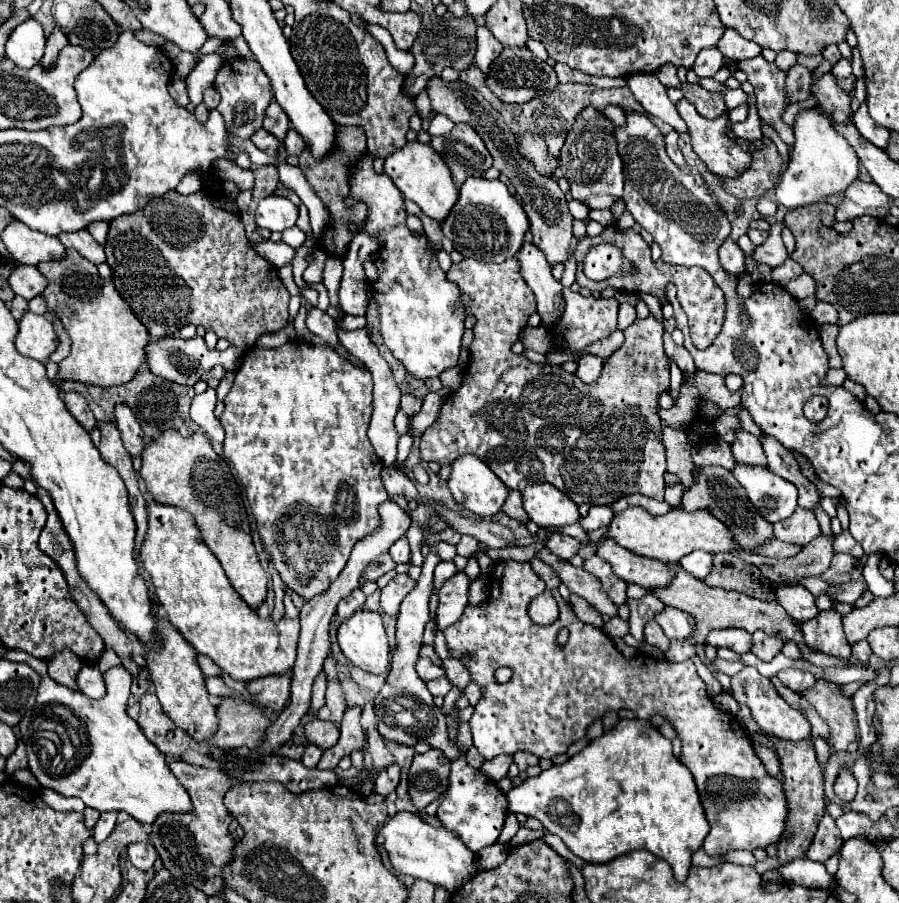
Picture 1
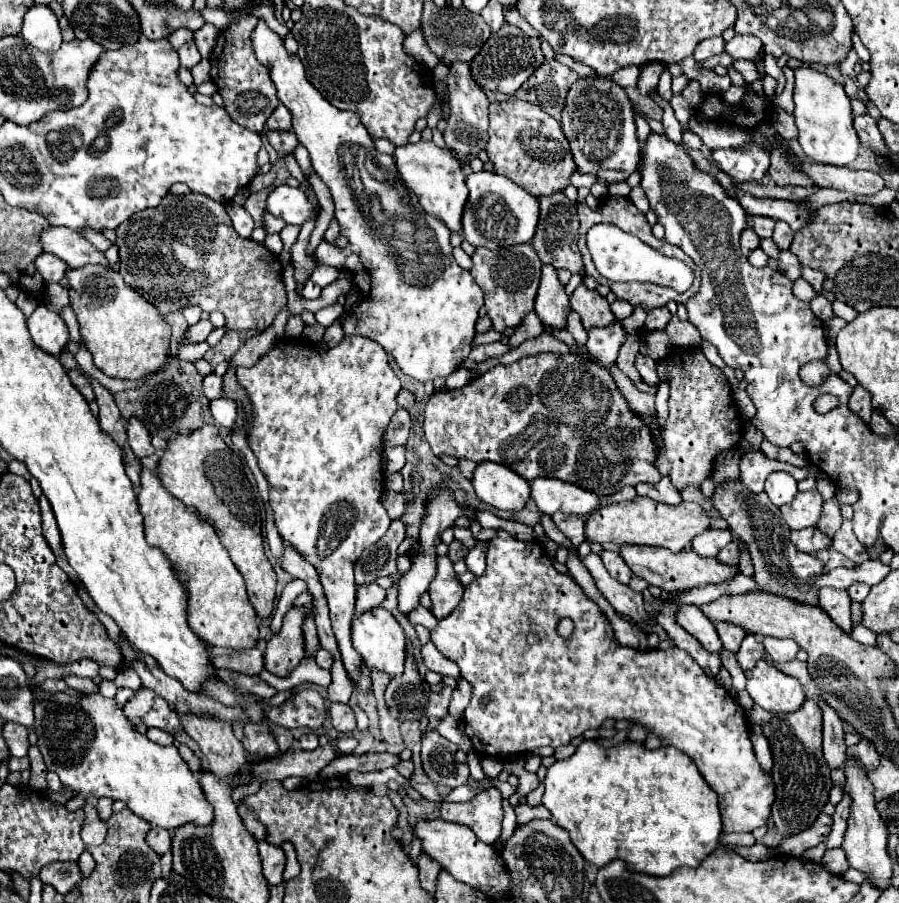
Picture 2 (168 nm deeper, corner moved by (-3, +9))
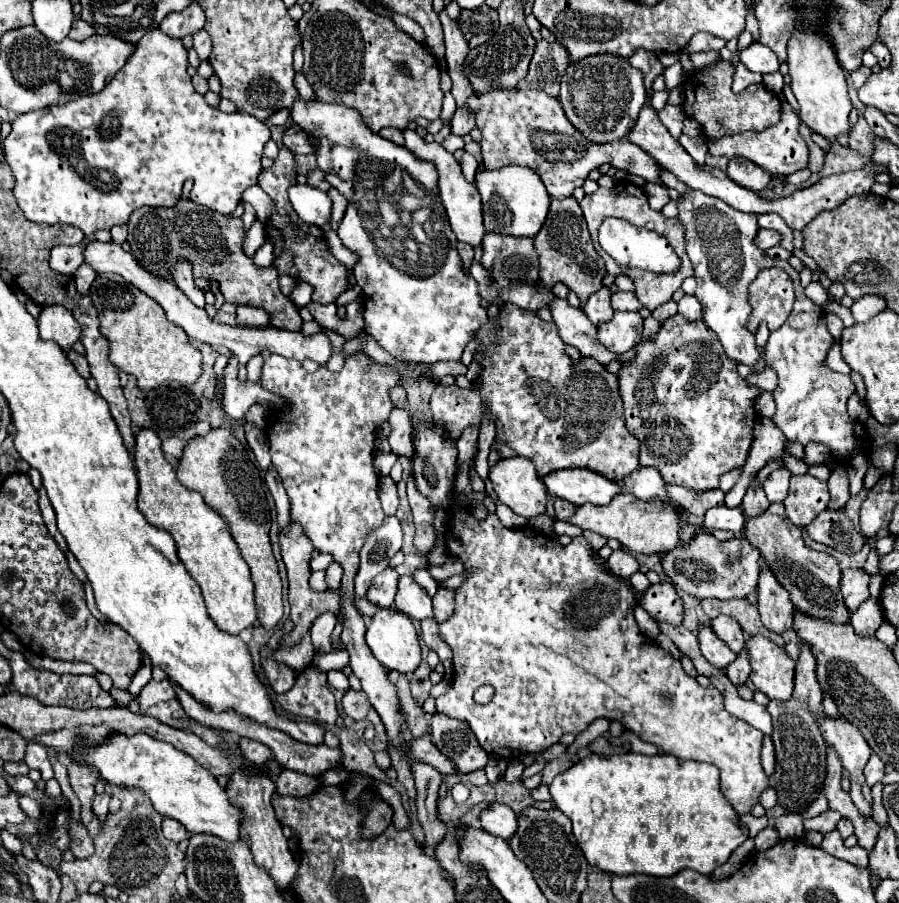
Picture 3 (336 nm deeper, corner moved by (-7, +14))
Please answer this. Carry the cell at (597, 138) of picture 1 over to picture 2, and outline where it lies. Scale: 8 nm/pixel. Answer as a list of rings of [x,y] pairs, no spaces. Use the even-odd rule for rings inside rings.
[[[581,77],[569,87],[561,111],[561,127],[571,145],[575,163],[579,165],[579,173],[593,173],[605,183],[617,183],[637,169],[641,157],[633,113],[629,95],[611,77]]]

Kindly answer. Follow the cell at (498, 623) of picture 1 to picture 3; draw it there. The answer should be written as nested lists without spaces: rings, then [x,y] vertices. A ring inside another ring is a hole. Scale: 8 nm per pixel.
[[[451,502],[449,512],[449,524],[445,530],[445,538],[447,538],[447,546],[449,552],[455,554],[457,558],[463,560],[465,568],[471,572],[471,576],[461,584],[461,588],[457,588],[455,594],[455,612],[449,620],[439,624],[439,634],[441,638],[447,642],[447,646],[453,652],[453,668],[455,668],[455,678],[453,678],[453,686],[447,694],[437,698],[437,712],[443,712],[445,716],[453,716],[455,720],[463,720],[465,724],[469,724],[469,728],[475,732],[477,742],[481,744],[481,748],[493,756],[493,758],[505,758],[505,760],[513,760],[513,758],[521,758],[525,754],[533,754],[533,752],[541,752],[547,746],[559,742],[559,738],[567,732],[571,734],[581,734],[593,720],[597,718],[609,718],[609,720],[619,720],[625,724],[625,728],[629,728],[631,732],[635,732],[641,740],[655,744],[661,752],[673,754],[677,758],[687,758],[687,760],[701,760],[701,762],[709,762],[713,766],[719,768],[721,772],[721,792],[723,796],[731,802],[731,806],[735,808],[735,812],[739,816],[743,814],[751,814],[751,808],[759,802],[761,794],[769,788],[769,778],[765,774],[765,770],[761,768],[761,740],[763,740],[763,732],[759,732],[757,728],[753,728],[751,724],[731,716],[725,706],[723,706],[723,694],[715,688],[703,688],[695,678],[691,678],[679,660],[673,658],[671,652],[663,650],[657,642],[645,638],[635,622],[633,616],[633,608],[635,608],[635,594],[633,590],[629,590],[623,582],[611,578],[603,568],[599,568],[599,564],[591,558],[591,546],[587,544],[587,540],[583,536],[577,536],[571,540],[569,546],[561,546],[557,540],[551,540],[549,536],[535,532],[533,528],[515,528],[509,530],[505,528],[499,518],[495,514],[489,514],[485,520],[475,520],[471,516],[471,512],[461,506],[459,502]],[[483,684],[491,684],[495,688],[495,696],[489,704],[481,706],[473,700],[473,692],[483,686]],[[503,698],[507,698],[507,716],[503,716]]]

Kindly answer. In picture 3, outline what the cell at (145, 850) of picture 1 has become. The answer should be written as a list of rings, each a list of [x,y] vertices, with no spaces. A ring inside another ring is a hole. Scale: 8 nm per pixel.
[[[163,818],[163,836],[167,836],[167,840],[173,840],[173,842],[181,842],[189,836],[189,832],[177,822],[177,820],[171,820],[171,818]]]

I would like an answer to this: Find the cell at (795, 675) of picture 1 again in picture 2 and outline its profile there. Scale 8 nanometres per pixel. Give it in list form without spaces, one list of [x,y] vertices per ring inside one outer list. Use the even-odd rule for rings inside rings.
[[[763,637],[763,645],[767,653],[773,657],[775,663],[785,663],[795,659],[799,647],[791,639],[777,639],[777,637]]]

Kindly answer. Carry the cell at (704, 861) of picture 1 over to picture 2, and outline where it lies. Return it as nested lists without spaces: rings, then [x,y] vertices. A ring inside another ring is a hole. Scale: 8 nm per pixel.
[[[729,833],[723,837],[723,841],[737,845],[755,845],[755,837],[751,833]]]

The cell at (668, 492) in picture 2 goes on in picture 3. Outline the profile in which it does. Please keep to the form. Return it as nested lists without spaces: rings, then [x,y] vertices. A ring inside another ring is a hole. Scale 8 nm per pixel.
[[[665,482],[665,488],[667,488],[667,496],[669,500],[677,502],[683,510],[687,510],[689,514],[693,516],[705,516],[705,512],[713,506],[723,506],[725,502],[725,492],[715,488],[715,490],[707,490],[707,492],[691,492],[689,488],[679,488],[679,486],[673,486],[673,484],[667,484]]]

